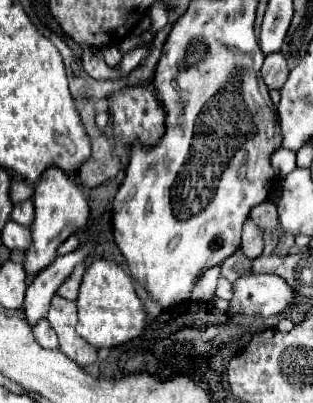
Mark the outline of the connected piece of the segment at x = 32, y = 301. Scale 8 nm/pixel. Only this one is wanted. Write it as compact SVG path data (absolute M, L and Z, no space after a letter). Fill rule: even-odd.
M89 241L87 245L81 245L77 251L69 253L69 255L61 255L57 257L45 271L41 271L33 283L27 287L27 295L25 295L25 305L23 305L23 313L27 315L29 325L35 325L39 319L43 319L49 311L49 303L53 299L53 295L57 293L57 287L69 277L71 269L77 263L83 263L87 253L93 249L93 241Z

